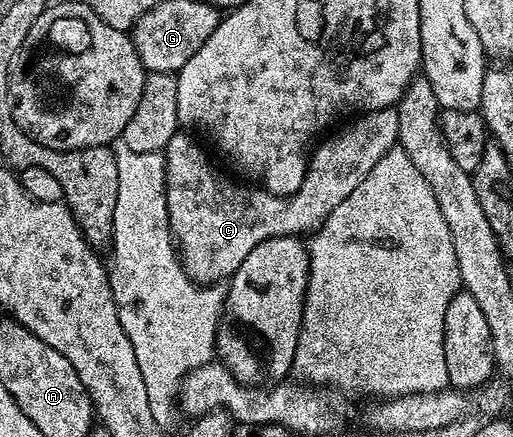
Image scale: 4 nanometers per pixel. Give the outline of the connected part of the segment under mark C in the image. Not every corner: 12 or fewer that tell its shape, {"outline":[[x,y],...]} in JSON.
{"outline":[[398,107],[312,151],[301,186],[238,184],[180,130],[169,226],[188,278],[230,281],[261,242],[302,237],[399,139]]}

